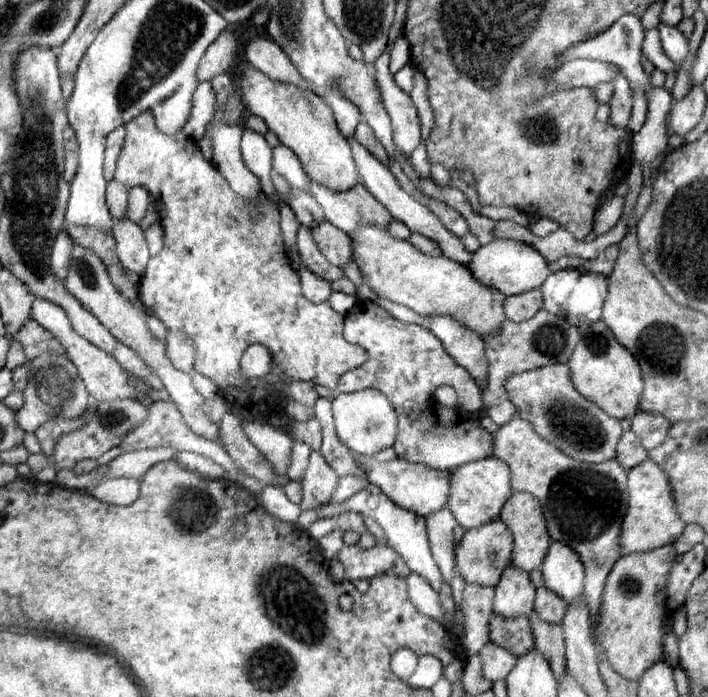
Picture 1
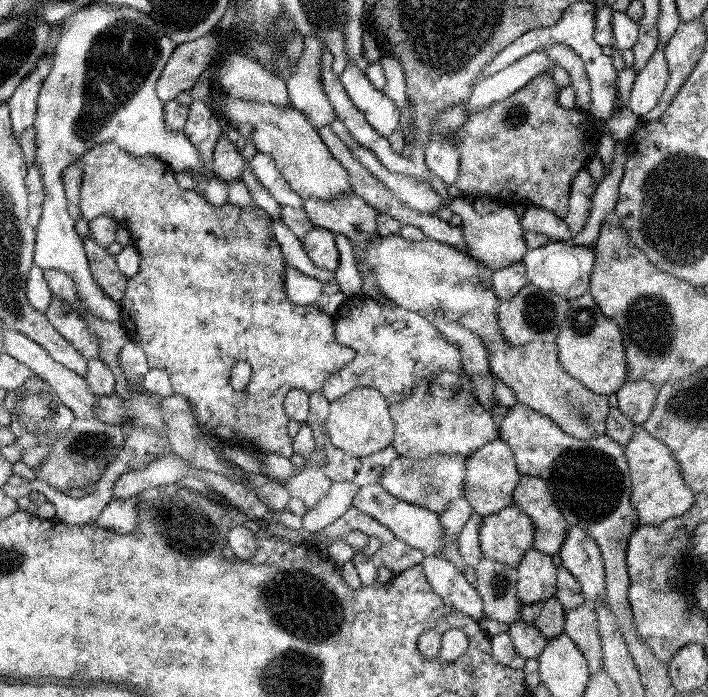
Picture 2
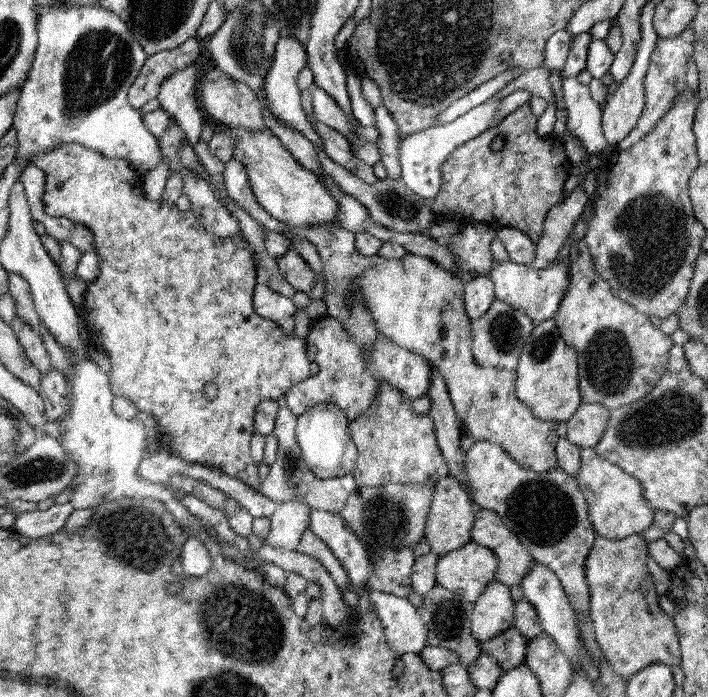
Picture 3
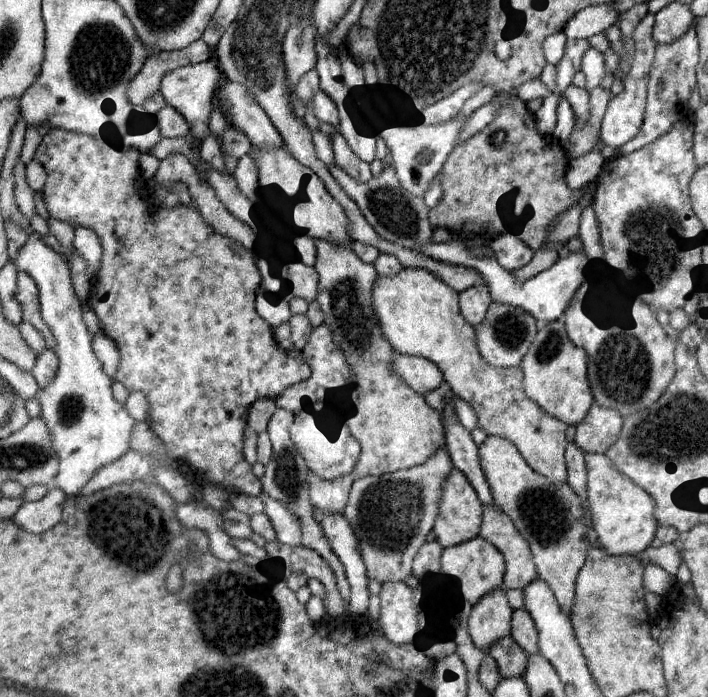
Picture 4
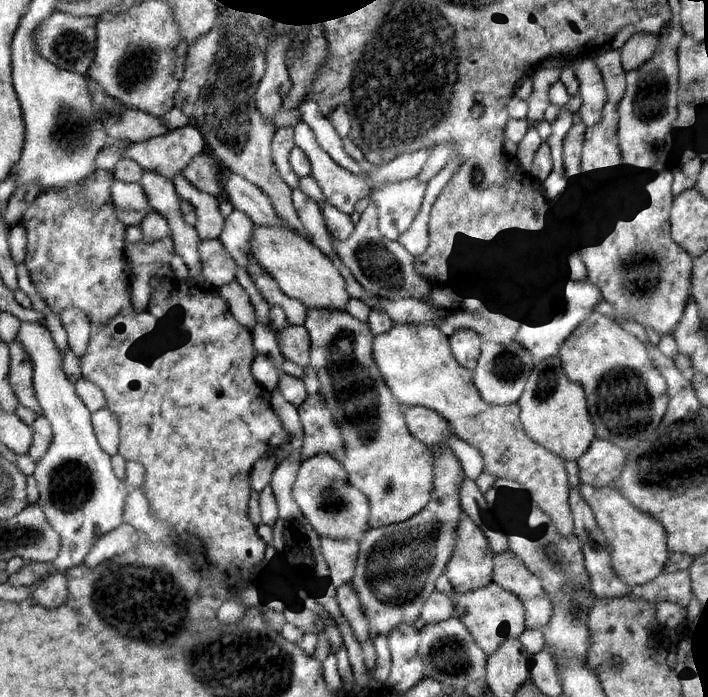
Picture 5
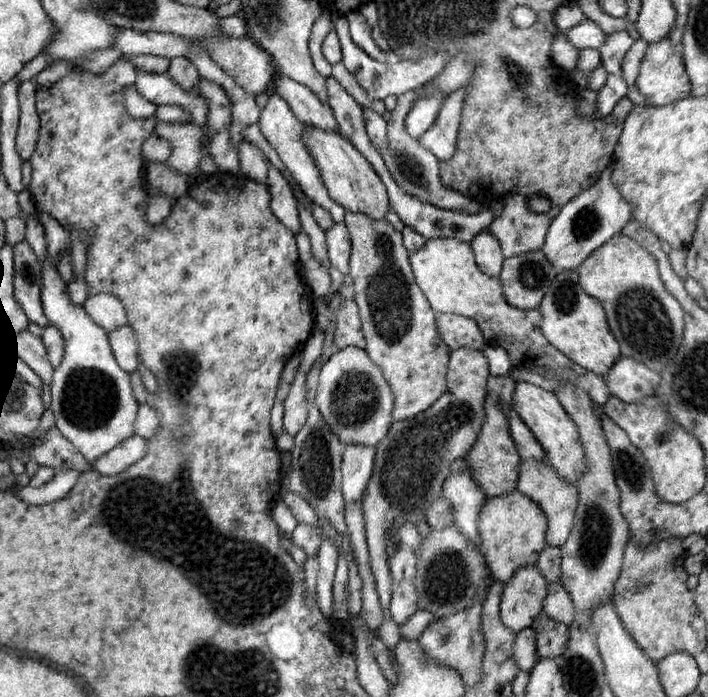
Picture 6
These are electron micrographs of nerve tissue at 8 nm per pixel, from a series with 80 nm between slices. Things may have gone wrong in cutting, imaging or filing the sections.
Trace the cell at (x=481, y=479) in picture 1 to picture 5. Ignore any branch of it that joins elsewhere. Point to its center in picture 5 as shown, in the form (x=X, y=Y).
(x=471, y=568)

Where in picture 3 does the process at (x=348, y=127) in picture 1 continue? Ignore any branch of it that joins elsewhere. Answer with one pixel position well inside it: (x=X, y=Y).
(x=283, y=99)

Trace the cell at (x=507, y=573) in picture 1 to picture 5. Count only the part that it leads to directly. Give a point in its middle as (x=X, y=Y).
(x=509, y=668)

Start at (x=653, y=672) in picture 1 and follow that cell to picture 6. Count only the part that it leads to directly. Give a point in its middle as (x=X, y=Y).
(x=680, y=675)

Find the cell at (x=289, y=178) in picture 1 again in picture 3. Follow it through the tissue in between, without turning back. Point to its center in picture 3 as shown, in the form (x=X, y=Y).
(x=237, y=186)

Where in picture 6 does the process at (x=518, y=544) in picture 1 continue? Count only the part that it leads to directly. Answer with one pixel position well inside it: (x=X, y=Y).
(x=539, y=480)

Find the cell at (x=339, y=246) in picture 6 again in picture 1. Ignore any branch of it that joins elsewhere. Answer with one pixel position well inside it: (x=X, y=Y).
(x=334, y=244)

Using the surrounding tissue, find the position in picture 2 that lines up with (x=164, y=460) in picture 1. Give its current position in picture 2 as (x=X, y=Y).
(x=158, y=486)

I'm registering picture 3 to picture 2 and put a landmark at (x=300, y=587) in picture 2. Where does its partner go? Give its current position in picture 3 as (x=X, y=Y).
(x=249, y=610)

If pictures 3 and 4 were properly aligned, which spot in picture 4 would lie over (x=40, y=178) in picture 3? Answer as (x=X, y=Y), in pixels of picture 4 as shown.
(x=48, y=179)

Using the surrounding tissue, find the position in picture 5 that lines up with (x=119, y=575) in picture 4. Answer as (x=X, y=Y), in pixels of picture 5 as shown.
(x=133, y=647)

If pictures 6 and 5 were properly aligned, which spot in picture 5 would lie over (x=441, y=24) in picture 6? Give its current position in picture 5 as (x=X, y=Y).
(x=406, y=126)

